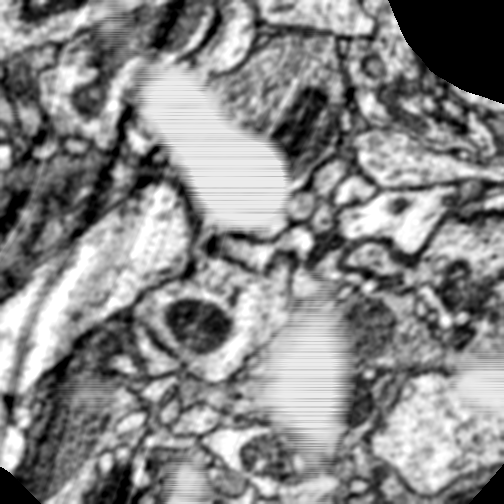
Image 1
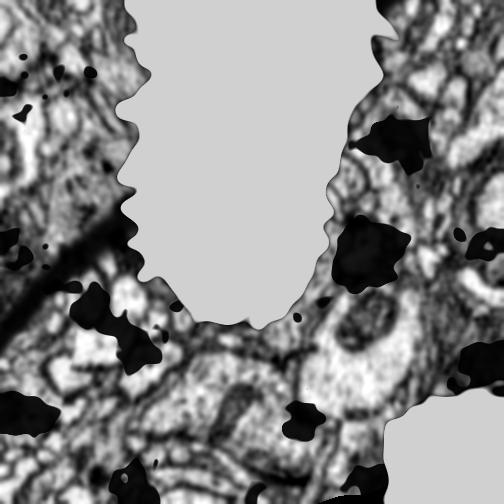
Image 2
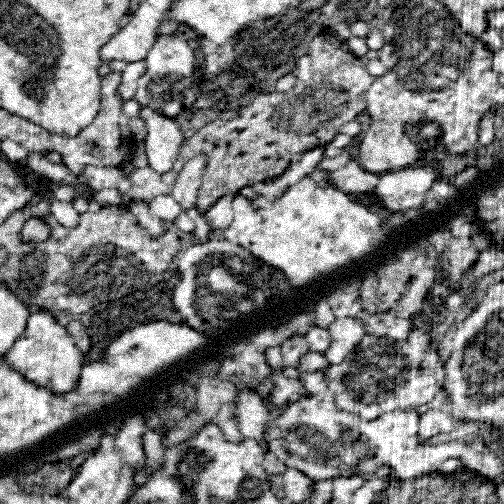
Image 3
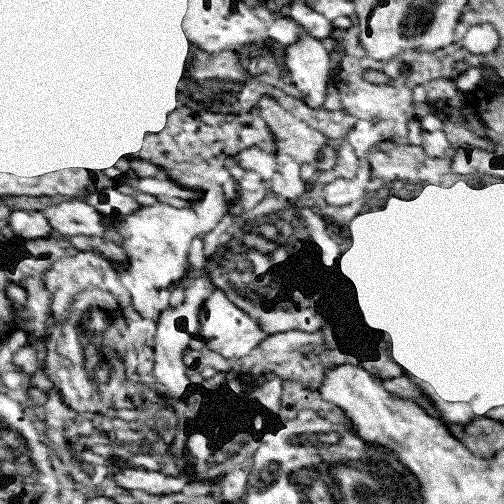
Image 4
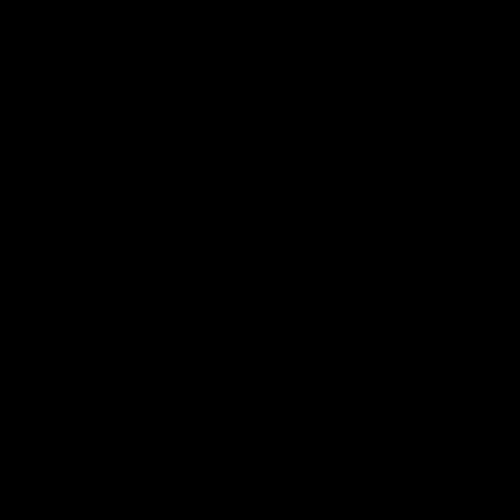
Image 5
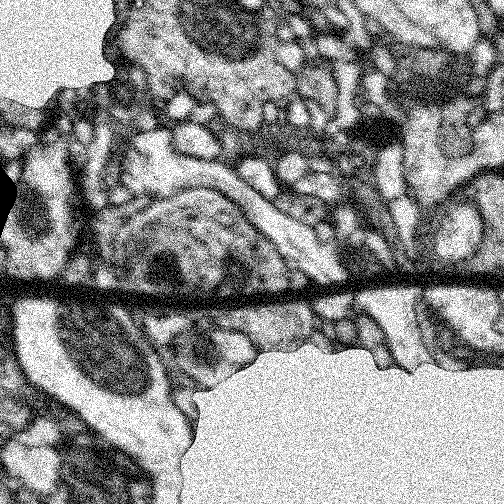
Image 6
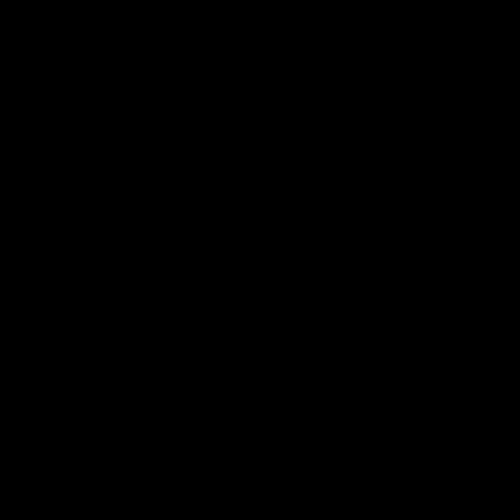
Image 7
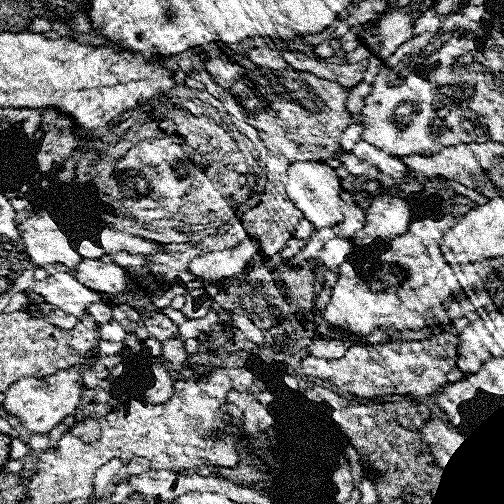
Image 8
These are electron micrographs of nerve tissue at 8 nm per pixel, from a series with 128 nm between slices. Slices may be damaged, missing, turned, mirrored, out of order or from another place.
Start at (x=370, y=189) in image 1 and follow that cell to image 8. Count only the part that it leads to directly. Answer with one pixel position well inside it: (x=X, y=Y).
(x=100, y=275)

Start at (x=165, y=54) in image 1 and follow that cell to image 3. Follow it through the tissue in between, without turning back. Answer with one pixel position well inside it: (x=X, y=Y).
(x=316, y=439)

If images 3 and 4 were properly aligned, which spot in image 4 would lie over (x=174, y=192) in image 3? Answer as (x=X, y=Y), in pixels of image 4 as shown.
(x=311, y=139)

